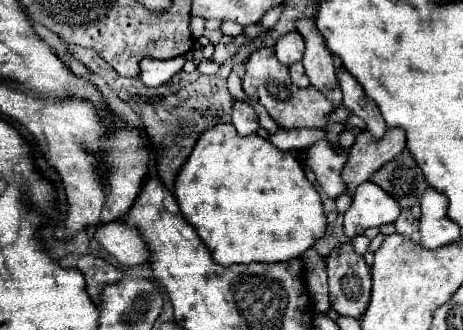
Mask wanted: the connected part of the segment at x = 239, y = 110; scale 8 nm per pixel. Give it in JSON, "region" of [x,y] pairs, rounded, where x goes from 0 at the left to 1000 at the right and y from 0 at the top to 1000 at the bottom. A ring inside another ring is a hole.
{"region":[[[512,303],[503,315],[503,382],[512,388],[516,412],[551,406],[559,394],[559,358],[555,358],[546,321],[538,321],[533,309]]]}

